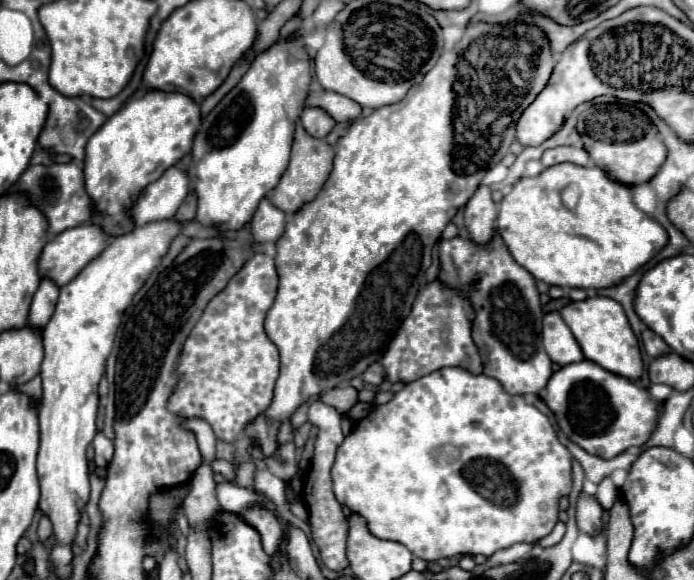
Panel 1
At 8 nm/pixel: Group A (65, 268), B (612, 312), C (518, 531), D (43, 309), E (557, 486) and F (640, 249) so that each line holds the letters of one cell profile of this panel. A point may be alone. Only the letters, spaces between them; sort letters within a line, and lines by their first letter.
A
B
C E
D
F

